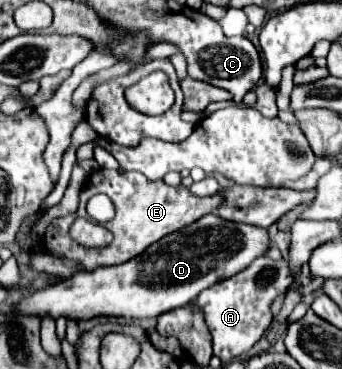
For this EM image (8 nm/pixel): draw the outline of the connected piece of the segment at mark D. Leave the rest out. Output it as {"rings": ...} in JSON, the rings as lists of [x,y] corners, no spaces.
{"rings":[[[211,213],[201,217],[195,225],[165,235],[131,261],[99,267],[95,271],[79,271],[71,279],[33,293],[17,305],[17,311],[29,315],[33,313],[39,317],[49,313],[53,319],[63,315],[77,321],[97,315],[113,315],[125,319],[159,317],[165,311],[193,303],[203,289],[249,267],[251,261],[267,255],[269,247],[271,239],[267,229],[227,221]]]}

